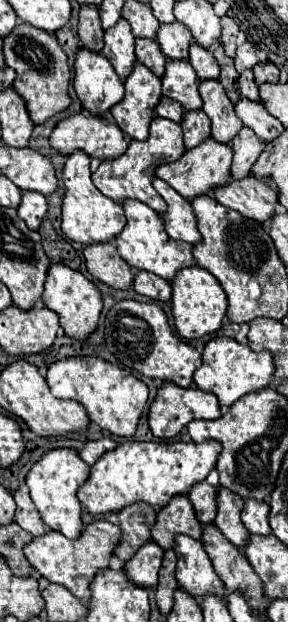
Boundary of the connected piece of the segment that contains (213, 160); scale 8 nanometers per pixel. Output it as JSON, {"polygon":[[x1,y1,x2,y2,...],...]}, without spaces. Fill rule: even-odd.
{"polygon":[[208,138,198,148,188,150,174,164,160,164,156,168,156,178,168,182,186,200,194,200,202,194,212,194,212,190,218,186,226,186,230,182,230,166,232,166,232,148,228,144,218,144,216,140]]}

